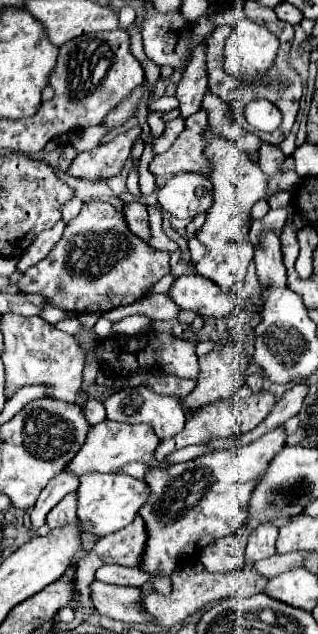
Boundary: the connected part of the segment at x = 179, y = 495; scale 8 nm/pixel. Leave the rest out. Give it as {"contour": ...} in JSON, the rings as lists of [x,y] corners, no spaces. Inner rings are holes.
{"contour":[[[280,426],[248,446],[210,452],[184,464],[150,468],[146,482],[152,494],[148,504],[140,510],[148,530],[148,542],[140,568],[152,574],[166,574],[166,578],[156,578],[154,582],[144,584],[142,596],[146,596],[152,588],[160,594],[168,594],[170,574],[180,558],[198,554],[202,546],[236,532],[248,520],[248,496],[252,496],[252,486],[260,482],[260,474],[268,470],[268,462],[272,462],[272,458],[284,448],[284,442],[286,434]],[[188,500],[198,502],[186,506]]]}

